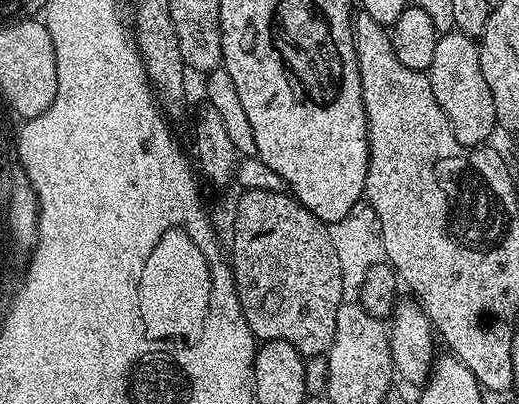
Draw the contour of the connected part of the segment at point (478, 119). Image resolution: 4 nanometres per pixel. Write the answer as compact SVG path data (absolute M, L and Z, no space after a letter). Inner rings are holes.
M459 32L443 33L435 43L435 56L431 59L431 67L427 70L431 91L435 91L435 99L439 107L447 115L451 123L451 131L455 131L455 139L459 143L481 147L498 128L495 115L495 99L491 99L491 87L487 87L487 79L483 79L481 70L481 51L478 42L472 37Z

